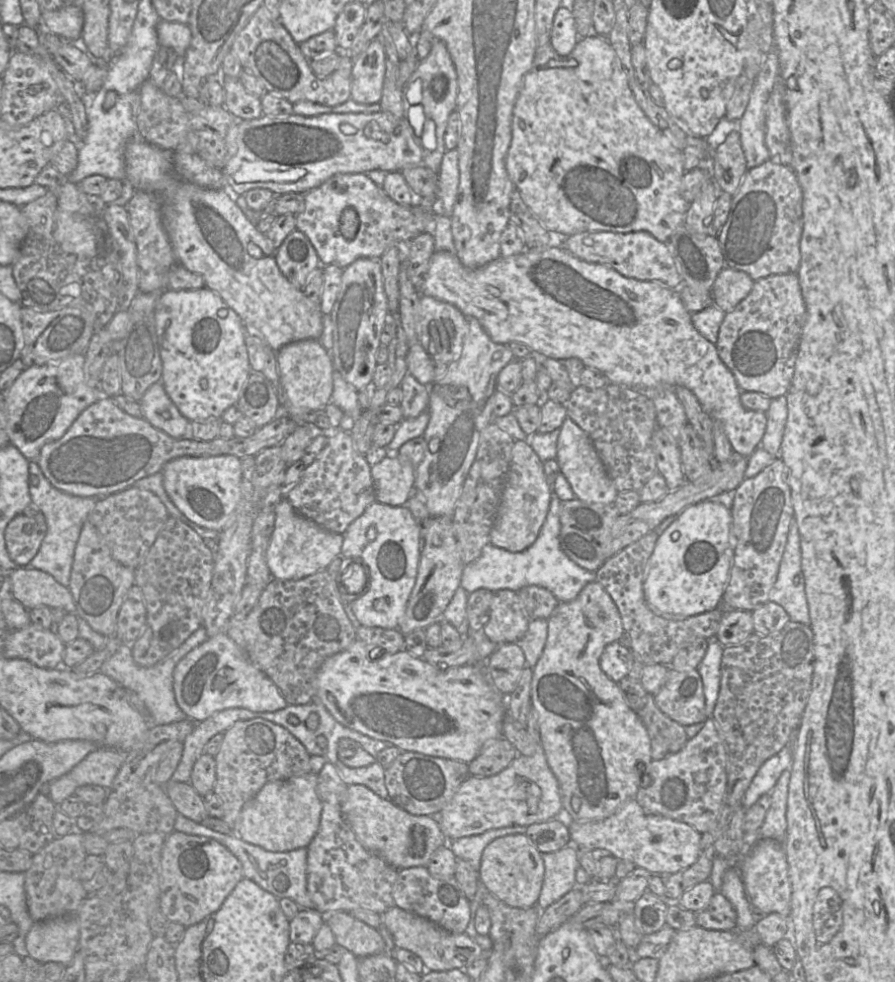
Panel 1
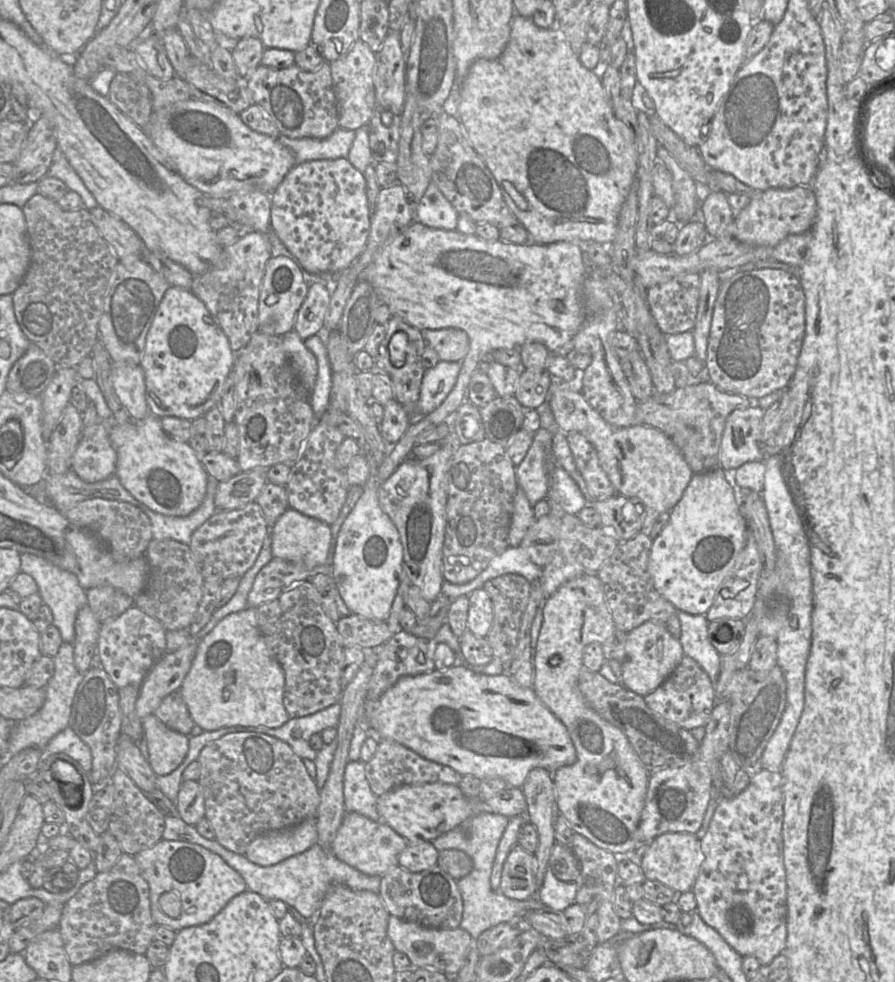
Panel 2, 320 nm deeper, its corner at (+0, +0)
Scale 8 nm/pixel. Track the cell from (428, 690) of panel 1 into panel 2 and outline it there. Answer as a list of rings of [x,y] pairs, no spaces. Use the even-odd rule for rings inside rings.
[[[453,665],[445,670],[434,669],[417,676],[399,678],[392,687],[381,695],[378,708],[372,712],[372,716],[368,720],[368,730],[370,734],[375,734],[379,739],[396,741],[430,761],[450,766],[462,776],[470,774],[480,780],[501,778],[509,787],[521,788],[528,773],[534,768],[544,768],[554,773],[558,768],[571,765],[576,760],[576,750],[566,726],[539,699],[533,688],[520,686],[507,673],[486,675],[474,672],[463,665]]]

